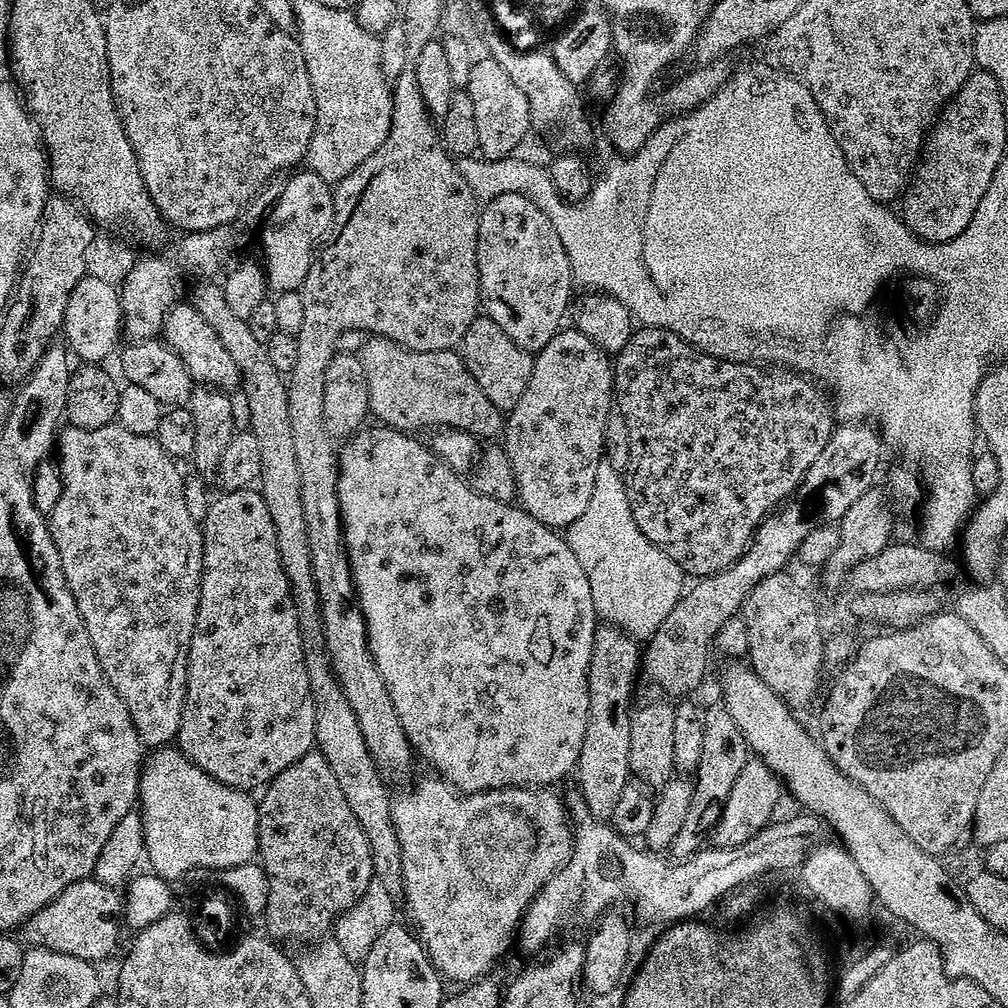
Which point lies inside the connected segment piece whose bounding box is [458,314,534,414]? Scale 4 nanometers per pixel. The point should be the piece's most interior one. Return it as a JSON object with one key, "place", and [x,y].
{"place":[503,369]}

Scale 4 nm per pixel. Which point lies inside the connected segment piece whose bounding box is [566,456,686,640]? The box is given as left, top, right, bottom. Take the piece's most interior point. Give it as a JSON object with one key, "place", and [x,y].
{"place":[635,586]}

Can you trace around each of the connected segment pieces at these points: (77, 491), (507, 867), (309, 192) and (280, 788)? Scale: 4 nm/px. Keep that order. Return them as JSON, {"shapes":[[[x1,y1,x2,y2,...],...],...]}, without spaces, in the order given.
{"shapes":[[[119,423,108,424,105,428,98,430,68,426,58,437,58,456,59,452,58,463,64,479,64,489,61,501,52,511,50,527,56,549,62,558,62,570,66,574,66,582,74,594,74,602,82,614,84,625,90,634,90,642,94,642,98,662,110,686,114,686,126,710,130,710,130,718,138,730,145,749,159,750,171,745,179,737,182,726,182,714,188,693,188,655,200,609,200,587,204,581,204,533,201,525,193,518,186,506,185,477,180,476,179,470,176,469,179,468,177,461,171,460,155,438,130,434,130,430,120,427]],[[435,779,418,781,409,792,402,793,398,798,396,796,392,805,394,826,398,834,398,842,402,846,403,899,408,900,408,912,416,923,415,931,418,933,418,939,432,960,436,971,449,981,457,980,460,986,467,986,485,979,491,973,488,971,507,954,512,944,514,946,517,943,520,926,524,922,528,908,536,901,536,895,567,866,569,858,572,857,572,826,565,797,559,796,551,787,503,788,489,792,461,794,447,780]],[[304,170,296,175,300,174,285,183,284,193,262,225,263,263,266,265,271,291,276,294,303,289,318,241,327,236,336,216,336,202,330,185,313,172]],[[318,750,278,774,263,796,258,804,258,856,270,880,269,905,262,917,268,923,267,935,284,946,319,945,329,939,336,921,363,900,376,880,370,842,350,810,330,762]]]}

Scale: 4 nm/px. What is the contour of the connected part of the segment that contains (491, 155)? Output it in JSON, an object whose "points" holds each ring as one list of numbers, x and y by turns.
{"points":[[487,58,477,59,473,63,466,91,475,105,475,121,478,122,478,142,480,143,479,155,485,160,506,160,515,157,519,153,516,151,523,146,528,132,533,131,532,111,530,102,526,102,526,94,522,94,522,90,518,90,518,86,514,86,510,74,506,74,506,70,502,70,502,66,498,66,498,62]]}

